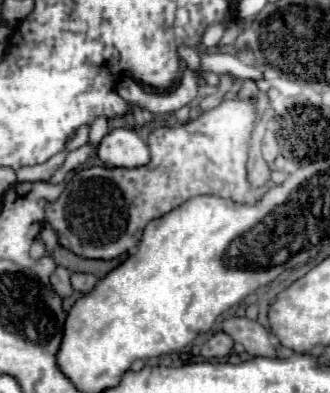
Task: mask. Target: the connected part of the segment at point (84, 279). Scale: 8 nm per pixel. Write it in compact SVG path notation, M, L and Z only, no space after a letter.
M72 274L70 280L72 280L72 288L82 294L88 294L96 286L96 278L92 274Z

